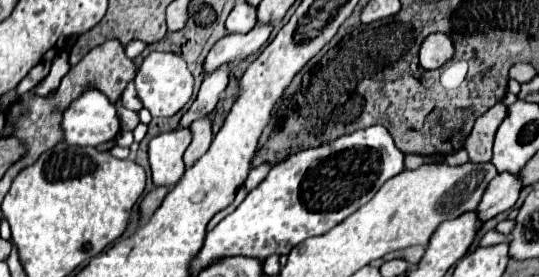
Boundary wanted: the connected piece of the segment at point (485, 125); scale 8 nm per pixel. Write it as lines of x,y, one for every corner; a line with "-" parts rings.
496,103
492,109
488,109
474,125
472,133
464,141
464,149
470,155
470,161
474,163
488,163
492,159
492,141
496,135
496,129
506,117
506,105

